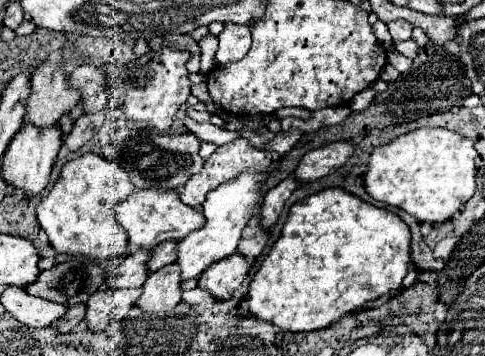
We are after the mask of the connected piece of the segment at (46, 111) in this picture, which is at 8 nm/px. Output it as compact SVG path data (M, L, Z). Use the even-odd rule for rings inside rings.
M44 60L32 74L30 96L26 100L24 124L32 124L36 128L54 126L68 110L72 110L80 94L70 88L62 64L54 64Z

